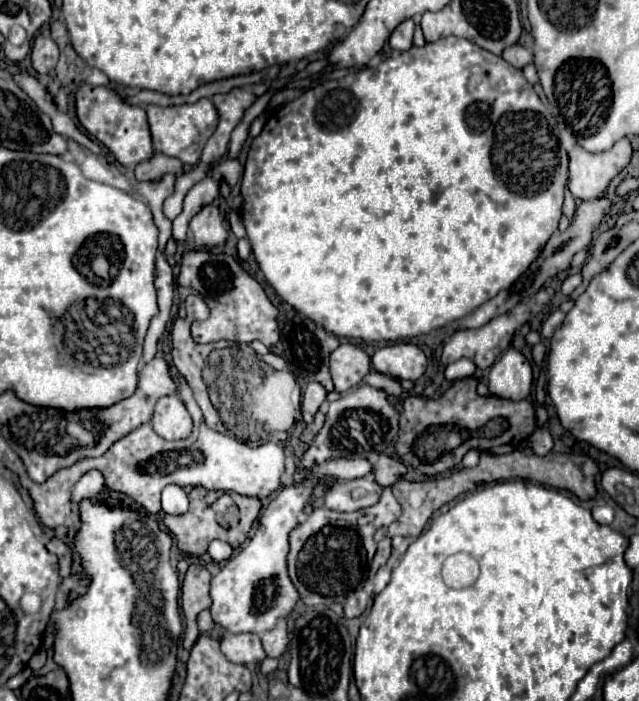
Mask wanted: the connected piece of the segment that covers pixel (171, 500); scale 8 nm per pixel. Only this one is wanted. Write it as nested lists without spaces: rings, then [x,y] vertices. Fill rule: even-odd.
[[[169,484],[163,490],[161,504],[163,504],[163,510],[167,514],[183,514],[183,512],[187,512],[187,508],[189,508],[187,490],[181,488],[181,486],[177,486],[177,484]]]

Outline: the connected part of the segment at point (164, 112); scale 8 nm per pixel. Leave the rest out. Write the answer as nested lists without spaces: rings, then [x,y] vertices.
[[[203,98],[197,104],[183,104],[171,108],[161,108],[151,104],[147,106],[147,116],[149,116],[149,128],[151,128],[155,150],[167,156],[175,156],[185,164],[199,162],[205,144],[209,136],[215,132],[219,122],[219,112],[209,98]]]

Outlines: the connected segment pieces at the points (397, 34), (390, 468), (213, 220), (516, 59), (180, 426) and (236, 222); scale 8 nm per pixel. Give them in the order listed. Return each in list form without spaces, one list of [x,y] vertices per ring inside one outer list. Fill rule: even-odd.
[[[409,18],[409,20],[403,20],[391,34],[389,38],[389,44],[393,50],[409,50],[413,46],[413,32],[415,32],[415,22]]]
[[[379,456],[379,460],[375,462],[375,480],[381,486],[393,486],[401,476],[407,474],[407,464],[397,460],[397,458],[389,458],[389,456]]]
[[[213,204],[203,206],[191,220],[189,230],[193,232],[197,246],[219,246],[227,240],[229,232],[219,208]]]
[[[511,44],[511,46],[507,46],[507,48],[503,50],[503,58],[505,58],[509,64],[513,64],[515,68],[521,68],[523,64],[527,64],[527,62],[533,60],[533,54],[531,54],[527,48],[523,48],[521,44]]]
[[[179,394],[161,398],[155,404],[153,430],[165,440],[183,440],[191,434],[191,416]]]
[[[231,210],[231,214],[229,214],[229,226],[231,226],[231,230],[233,230],[233,234],[237,238],[243,238],[245,236],[245,226],[243,226],[241,216],[239,216],[237,210]]]

